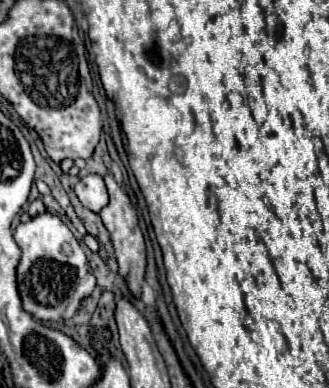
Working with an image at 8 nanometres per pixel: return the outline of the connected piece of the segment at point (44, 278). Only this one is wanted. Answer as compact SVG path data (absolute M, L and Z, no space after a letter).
M43 212L15 228L15 242L23 252L17 266L23 308L43 322L69 320L95 290L93 270L69 226L57 214Z

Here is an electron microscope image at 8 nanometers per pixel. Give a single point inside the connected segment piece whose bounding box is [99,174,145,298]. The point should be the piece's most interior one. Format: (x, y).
(119, 216)

